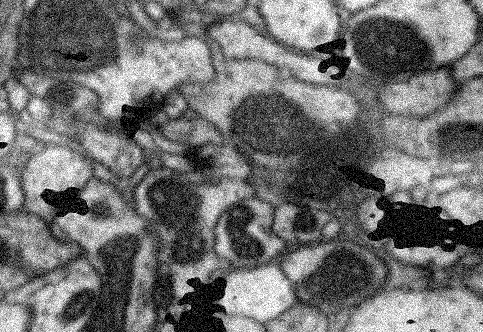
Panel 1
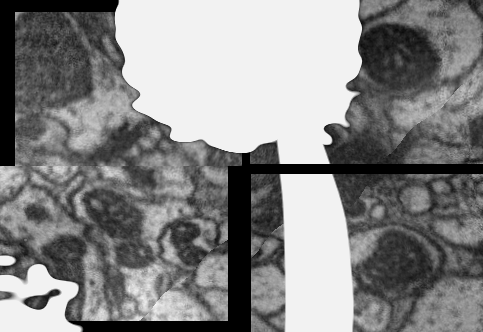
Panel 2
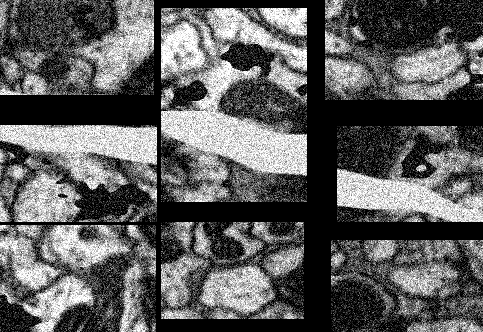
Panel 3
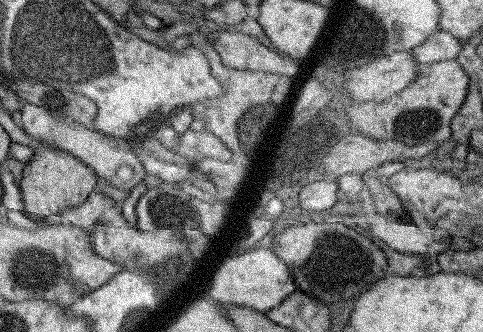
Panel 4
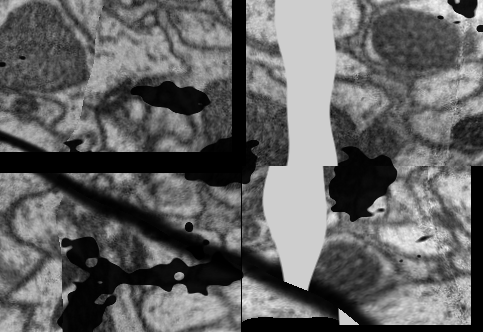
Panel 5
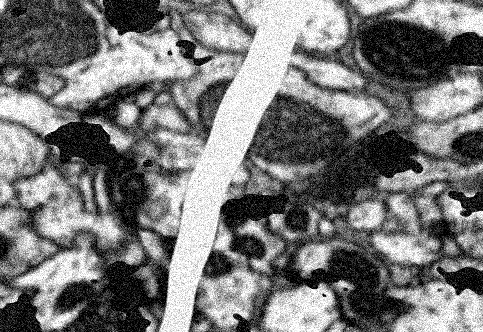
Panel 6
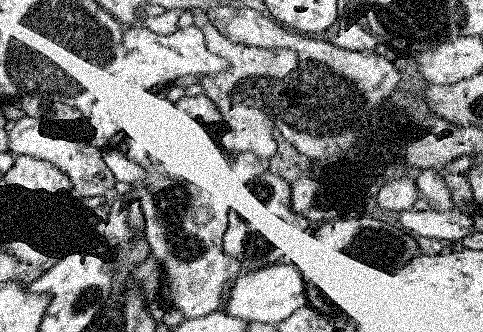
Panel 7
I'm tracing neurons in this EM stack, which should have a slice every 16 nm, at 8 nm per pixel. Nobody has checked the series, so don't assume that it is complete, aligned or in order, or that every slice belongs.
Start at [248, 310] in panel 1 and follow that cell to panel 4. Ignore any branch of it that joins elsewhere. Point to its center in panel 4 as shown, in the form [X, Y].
[259, 280]

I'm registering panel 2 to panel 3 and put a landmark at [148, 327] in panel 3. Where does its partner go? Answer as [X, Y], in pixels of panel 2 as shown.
[109, 314]

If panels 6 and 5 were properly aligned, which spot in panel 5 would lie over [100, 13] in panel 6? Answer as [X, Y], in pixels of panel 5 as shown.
[87, 40]

